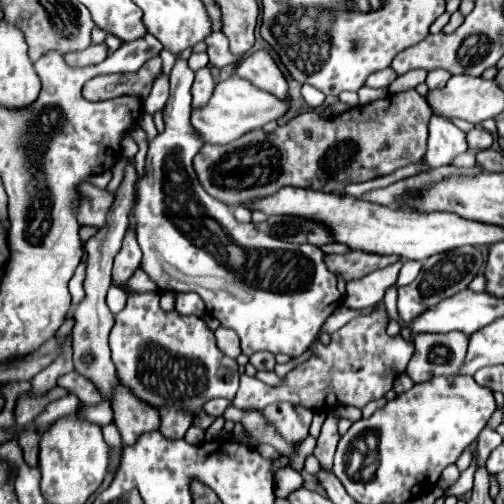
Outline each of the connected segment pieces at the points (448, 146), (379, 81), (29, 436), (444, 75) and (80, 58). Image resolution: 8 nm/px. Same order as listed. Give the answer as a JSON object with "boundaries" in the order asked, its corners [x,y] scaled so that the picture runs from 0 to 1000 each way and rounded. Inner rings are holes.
{"boundaries":[[[[857,230],[849,254],[853,254],[853,274],[837,325],[845,325],[853,337],[865,337],[873,329],[893,329],[909,306],[921,306],[929,298],[921,262],[909,258],[893,238]]],[[[766,135],[766,139],[742,143],[742,147],[738,147],[738,151],[726,159],[726,171],[738,171],[738,175],[758,175],[758,171],[774,171],[782,159],[786,159],[782,139]]],[[[48,857],[40,861],[36,877],[48,893],[48,913],[56,925],[71,925],[75,921],[75,873],[79,865],[71,857]]],[[[861,135],[861,139],[849,143],[845,167],[849,167],[853,179],[861,179],[861,175],[877,175],[877,171],[885,171],[885,163],[893,159],[893,151],[897,151],[897,147],[885,143],[885,139],[877,139],[877,135]]],[[[179,87],[171,99],[163,103],[143,103],[131,107],[127,119],[143,131],[143,135],[159,135],[159,131],[183,131],[183,127],[198,127],[202,119],[210,119],[214,111],[214,95],[210,87]]]]}

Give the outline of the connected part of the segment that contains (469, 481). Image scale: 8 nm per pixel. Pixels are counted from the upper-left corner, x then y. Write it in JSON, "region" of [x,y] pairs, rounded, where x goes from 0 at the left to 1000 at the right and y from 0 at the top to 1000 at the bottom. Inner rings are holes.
{"region":[[[948,871],[940,873],[937,881],[931,883],[937,899],[938,911],[935,915],[929,931],[919,935],[909,950],[909,956],[885,976],[885,980],[901,980],[901,984],[917,984],[917,980],[925,980],[925,976],[933,976],[938,968],[940,956],[940,937],[944,933],[944,889],[948,881]]]}

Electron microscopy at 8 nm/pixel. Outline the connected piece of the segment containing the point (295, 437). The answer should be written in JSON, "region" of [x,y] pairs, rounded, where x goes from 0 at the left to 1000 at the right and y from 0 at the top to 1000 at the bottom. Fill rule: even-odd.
{"region":[[[544,798],[524,813],[524,825],[579,881],[611,865],[619,821],[623,817],[615,810],[599,810],[595,802],[567,802],[567,798]]]}

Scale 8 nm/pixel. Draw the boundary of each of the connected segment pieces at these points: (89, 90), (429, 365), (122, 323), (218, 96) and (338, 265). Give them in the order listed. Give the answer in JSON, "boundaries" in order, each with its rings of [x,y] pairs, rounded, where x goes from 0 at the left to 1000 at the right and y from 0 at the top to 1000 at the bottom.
{"boundaries":[[[[315,111],[302,115],[270,147],[214,147],[190,151],[167,167],[171,198],[214,198],[254,187],[266,187],[286,200],[298,187],[308,153],[321,141]]],[[[917,659],[889,663],[821,663],[825,698],[806,730],[817,758],[837,762],[861,746],[909,746],[925,710],[929,667]]],[[[250,460],[242,496],[222,532],[222,560],[254,579],[242,619],[230,623],[230,643],[218,659],[218,694],[230,722],[234,754],[294,806],[353,810],[365,817],[397,817],[409,794],[464,794],[472,774],[472,718],[433,694],[425,659],[385,623],[361,627],[349,615],[325,619],[310,579],[266,579],[250,571],[266,536],[278,532],[282,500],[266,460]]],[[[460,151],[437,167],[429,167],[425,187],[421,187],[409,214],[381,222],[381,250],[401,266],[405,282],[452,286],[496,258],[520,254],[528,242],[556,238],[571,218],[575,218],[575,206],[567,198],[552,198],[548,190],[532,190],[532,183],[504,175],[504,167],[496,167],[492,159]]],[[[694,500],[694,504],[651,504],[643,518],[651,534],[665,546],[677,544],[687,556],[718,552],[750,532],[766,532],[782,520],[794,520],[790,508],[758,508],[738,500]]]]}

